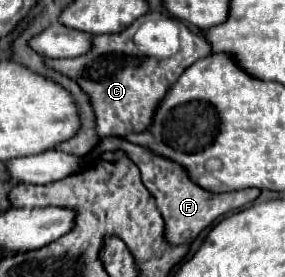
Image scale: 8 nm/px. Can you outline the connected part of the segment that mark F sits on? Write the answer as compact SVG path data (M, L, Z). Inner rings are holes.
M103 138L95 148L95 152L111 152L111 150L123 150L139 168L145 188L153 194L153 198L157 200L159 210L163 214L163 220L165 220L163 234L167 238L167 244L177 244L177 246L191 244L199 236L199 232L203 232L213 220L217 220L219 216L223 216L231 210L237 210L237 208L253 202L259 196L257 188L247 188L247 190L239 190L239 192L225 192L225 194L211 194L207 190L201 190L199 186L195 186L187 178L187 172L179 164L175 164L167 158L161 158L157 154L151 154L149 150L145 150L141 146L127 142L125 138Z

